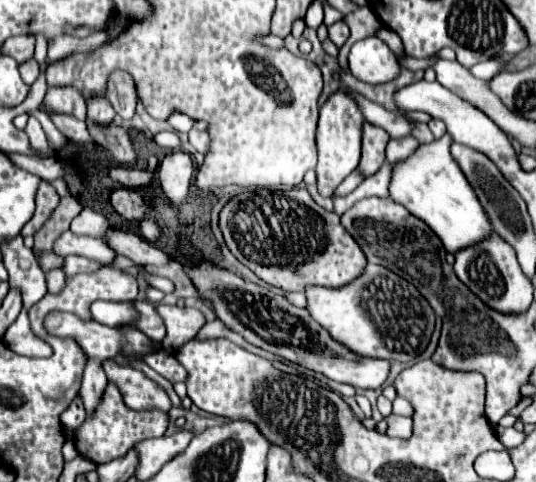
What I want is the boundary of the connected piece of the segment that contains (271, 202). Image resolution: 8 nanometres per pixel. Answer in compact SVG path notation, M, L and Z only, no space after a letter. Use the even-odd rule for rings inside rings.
M308 189L290 191L248 191L232 201L220 213L220 229L232 251L232 255L252 269L262 281L282 289L284 293L304 291L310 285L320 287L344 287L358 279L366 267L366 255L360 245L342 227L340 217L332 211L320 207L308 193Z

